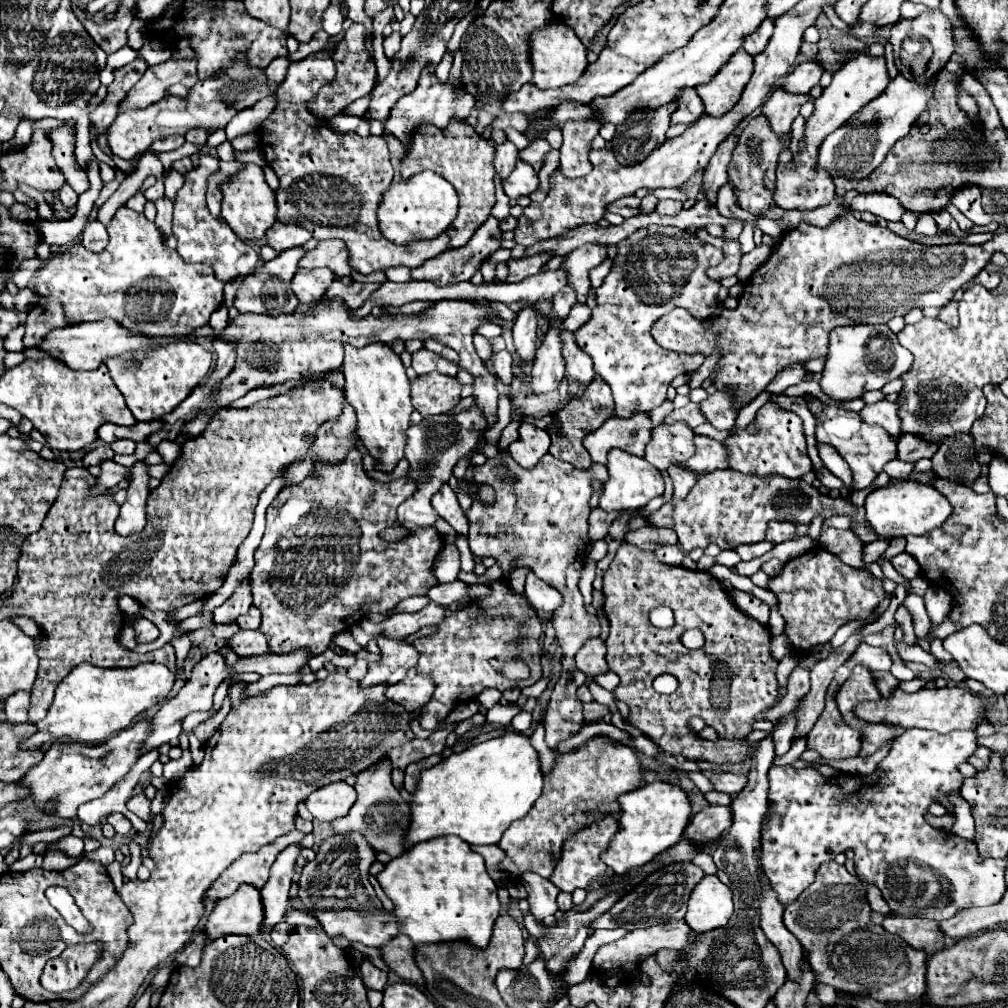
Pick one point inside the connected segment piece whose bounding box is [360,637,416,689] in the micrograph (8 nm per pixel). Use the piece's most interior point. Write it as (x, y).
(398, 657)

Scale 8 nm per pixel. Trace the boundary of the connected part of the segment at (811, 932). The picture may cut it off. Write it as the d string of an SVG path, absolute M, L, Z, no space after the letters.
M836 861L820 867L816 881L784 909L784 925L802 943L808 953L808 961L816 973L816 983L828 983L836 991L848 991L854 995L872 997L876 1001L916 1001L926 995L926 961L928 953L912 949L896 935L888 935L880 925L870 923L870 905L866 901L866 887Z

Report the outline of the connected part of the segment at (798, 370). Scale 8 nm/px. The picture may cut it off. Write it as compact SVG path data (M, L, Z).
M798 363L796 367L788 367L788 371L780 371L780 375L776 375L776 379L772 379L772 383L768 383L766 391L772 395L782 395L790 385L796 385L804 379L806 371L804 365Z

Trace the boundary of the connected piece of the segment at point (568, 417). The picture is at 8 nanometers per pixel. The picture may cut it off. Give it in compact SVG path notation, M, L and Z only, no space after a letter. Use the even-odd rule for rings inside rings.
M596 379L592 383L592 387L588 387L588 395L584 395L584 399L572 399L568 407L564 407L564 409L558 411L558 417L560 417L560 423L562 423L562 431L560 431L560 435L556 435L554 431L550 431L550 435L552 435L550 453L556 459L560 459L560 461L576 463L576 467L590 467L592 461L588 459L588 451L584 451L584 447L582 447L582 439L588 433L596 431L600 427L600 423L604 423L604 419L608 417L608 413L612 411L612 407L614 407L614 403L610 399L608 385L602 379ZM592 423L596 423L596 427Z

